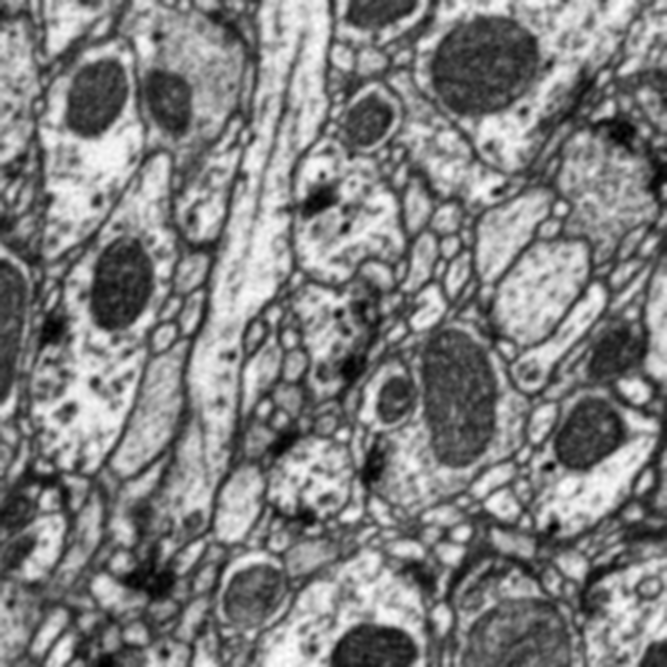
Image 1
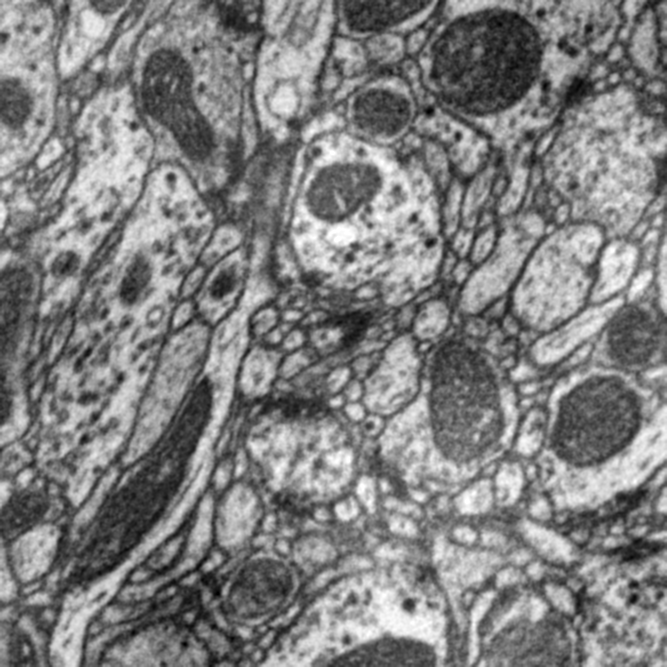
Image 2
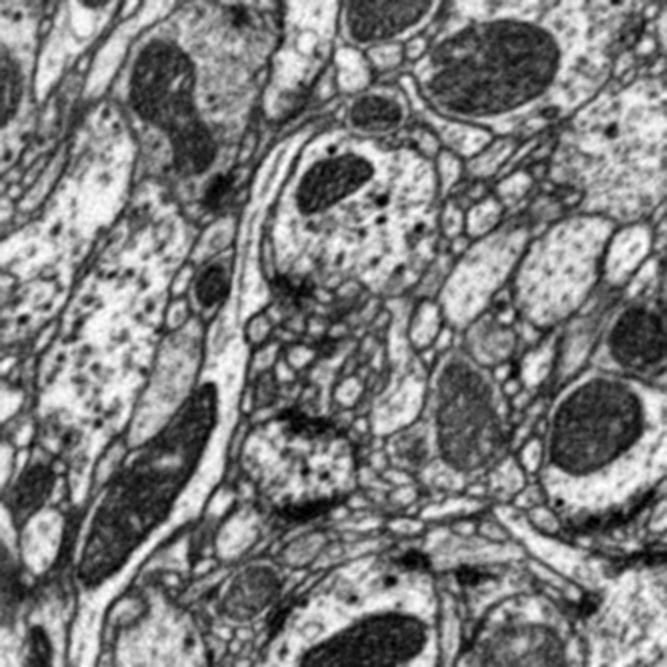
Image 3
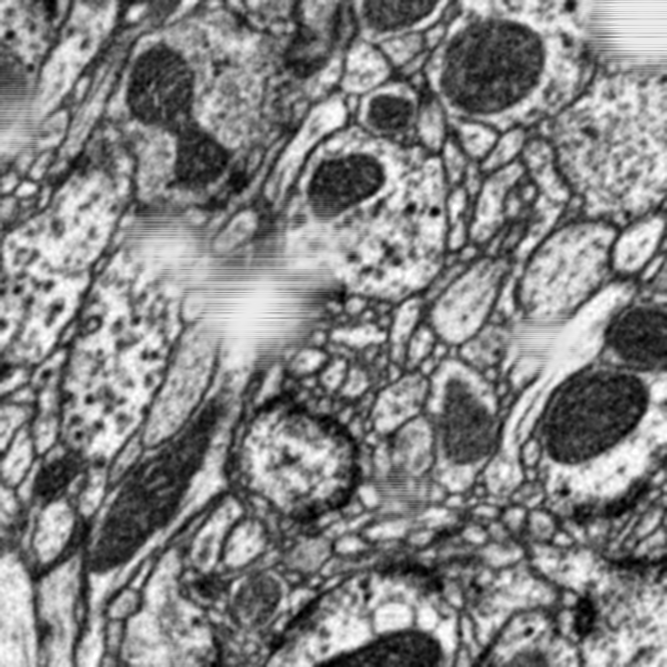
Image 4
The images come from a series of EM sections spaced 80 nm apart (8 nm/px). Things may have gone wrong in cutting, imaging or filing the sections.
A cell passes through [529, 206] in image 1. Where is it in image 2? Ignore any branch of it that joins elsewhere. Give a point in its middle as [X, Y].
[518, 237]

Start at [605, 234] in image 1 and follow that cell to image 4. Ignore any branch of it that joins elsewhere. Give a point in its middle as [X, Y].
[621, 145]

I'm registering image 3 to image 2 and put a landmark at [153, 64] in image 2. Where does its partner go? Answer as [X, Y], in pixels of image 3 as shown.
[149, 61]

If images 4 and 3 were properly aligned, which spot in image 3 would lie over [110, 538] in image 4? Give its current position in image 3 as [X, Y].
[106, 541]

